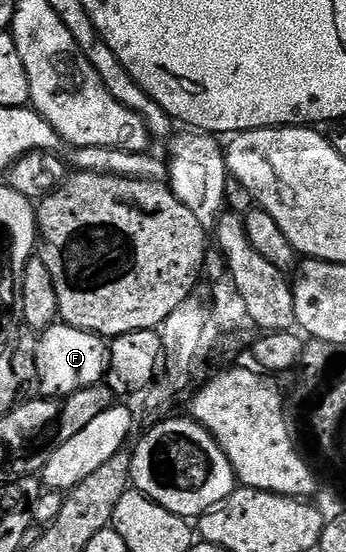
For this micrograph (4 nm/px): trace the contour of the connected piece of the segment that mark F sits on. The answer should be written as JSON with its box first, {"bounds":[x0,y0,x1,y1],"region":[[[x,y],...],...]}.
{"bounds":[36,323,110,399],"region":[[[63,323],[51,325],[37,337],[40,338],[36,341],[36,377],[45,398],[67,399],[72,393],[105,380],[110,369],[110,349],[105,338]]]}

